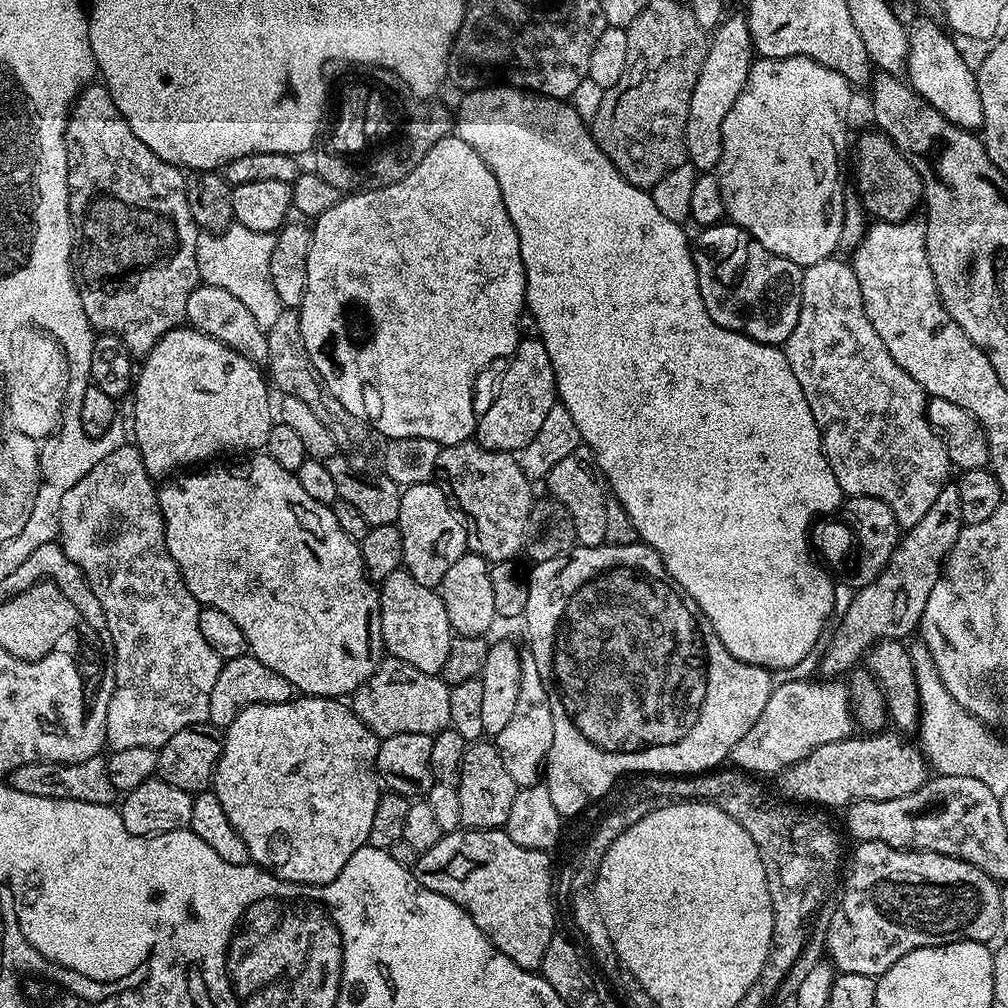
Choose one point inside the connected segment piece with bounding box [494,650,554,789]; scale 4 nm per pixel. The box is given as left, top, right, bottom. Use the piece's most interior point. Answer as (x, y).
(524, 744)

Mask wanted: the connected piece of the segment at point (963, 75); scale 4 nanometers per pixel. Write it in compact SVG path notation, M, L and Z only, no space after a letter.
M922 16L909 27L907 81L920 97L933 105L952 124L968 131L977 131L983 127L984 119L975 71L966 64L954 44L955 39L936 23Z

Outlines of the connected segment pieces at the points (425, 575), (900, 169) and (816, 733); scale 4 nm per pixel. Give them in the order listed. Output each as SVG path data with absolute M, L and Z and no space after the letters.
M435 486L403 489L398 527L402 534L403 567L411 576L418 578L418 582L429 586L440 585L442 574L450 570L452 561L457 560L468 546L466 530L460 528L458 518L444 503L442 490Z
M879 130L864 132L856 140L856 188L865 213L873 221L902 222L921 207L924 183L914 166L896 148L889 136Z
M828 678L820 683L824 684L811 684L808 680L777 683L766 702L766 710L762 710L758 722L754 722L752 729L733 750L731 763L744 773L779 774L794 762L818 750L818 746L826 746L826 742L847 740L853 735L854 717L849 685L836 678Z

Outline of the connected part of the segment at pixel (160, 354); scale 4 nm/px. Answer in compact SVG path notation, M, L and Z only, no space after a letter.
M181 326L170 330L161 338L154 346L154 350L143 357L141 366L138 368L138 375L134 380L134 395L132 400L132 432L136 448L140 452L142 462L146 466L148 475L153 478L159 476L171 477L173 474L179 473L181 470L188 470L191 464L200 464L203 460L208 460L211 456L216 456L219 452L244 452L240 454L252 454L257 450L263 449L266 438L270 438L270 430L274 423L274 404L268 401L269 381L266 379L265 373L260 372L255 363L247 360L242 354L238 354L233 348L226 347L222 342L218 342L214 338L210 338L206 334L202 334L197 328L191 326Z

